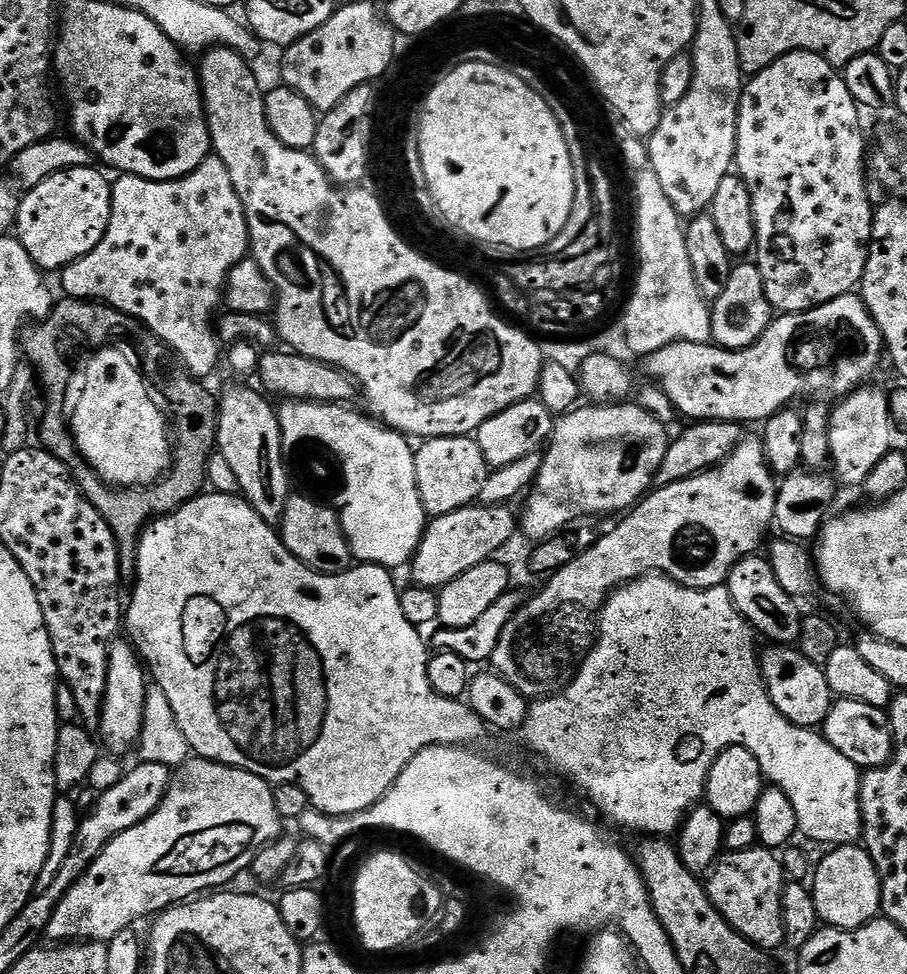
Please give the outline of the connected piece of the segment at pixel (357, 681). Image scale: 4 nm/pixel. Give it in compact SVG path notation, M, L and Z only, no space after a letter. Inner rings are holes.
M209 491L207 494L201 494L195 500L191 500L188 504L182 505L177 512L171 512L169 516L157 516L152 523L140 533L140 545L136 551L136 574L134 583L136 589L132 592L132 601L126 604L126 632L130 637L131 643L138 649L139 655L142 657L143 663L146 665L147 671L150 673L151 679L154 681L155 687L161 688L166 694L166 698L170 702L170 706L174 710L174 714L178 718L178 726L182 726L182 734L186 734L186 742L189 749L197 757L205 760L213 760L219 764L228 764L232 768L241 768L247 772L253 772L255 776L262 776L269 784L275 786L278 784L294 784L297 783L306 793L310 801L311 807L323 812L326 816L339 816L348 818L351 812L363 814L368 808L373 808L389 790L392 784L402 774L402 770L418 753L424 748L431 748L434 744L447 744L449 746L476 746L476 743L484 736L486 725L482 717L480 717L473 708L468 707L463 699L451 700L445 696L440 696L430 686L430 678L428 677L427 659L430 655L429 645L426 640L420 637L421 629L415 624L406 622L406 618L402 614L402 606L400 605L400 593L398 584L392 581L393 573L386 568L379 568L376 564L357 563L355 566L348 568L345 572L315 572L313 568L302 563L294 553L284 545L283 539L275 527L267 524L259 514L253 510L248 501L236 494L227 492Z

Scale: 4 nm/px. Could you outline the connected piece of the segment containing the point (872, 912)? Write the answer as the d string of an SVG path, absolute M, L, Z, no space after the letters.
M856 844L833 847L814 868L810 887L819 919L827 927L861 928L881 915L880 875L867 850Z

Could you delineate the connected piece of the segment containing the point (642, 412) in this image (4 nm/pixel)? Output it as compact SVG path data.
M632 403L588 406L592 408L576 406L555 421L540 461L540 473L523 501L524 516L522 512L518 520L522 532L530 539L544 540L547 536L562 531L567 524L584 520L587 516L608 516L611 512L627 513L653 487L662 466L662 458L666 458L670 435L668 436L663 422L654 413Z

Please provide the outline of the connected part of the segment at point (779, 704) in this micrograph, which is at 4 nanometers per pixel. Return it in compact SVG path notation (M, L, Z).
M799 647L763 649L760 656L760 672L764 675L764 685L768 688L774 706L792 724L800 728L819 729L830 714L834 697L826 682L826 674L821 665L810 662L800 653Z

